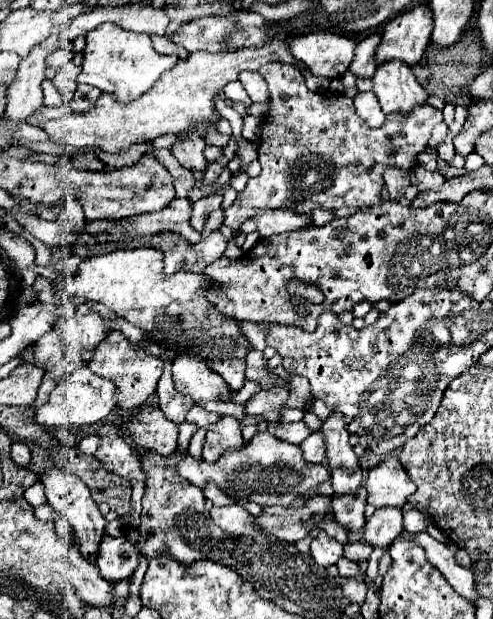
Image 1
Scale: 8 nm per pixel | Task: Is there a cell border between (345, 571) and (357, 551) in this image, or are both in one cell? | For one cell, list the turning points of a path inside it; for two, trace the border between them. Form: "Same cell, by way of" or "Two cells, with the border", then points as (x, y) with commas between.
Two cells, with the border (343, 556), (347, 557), (350, 561), (355, 561), (356, 563), (358, 563)

